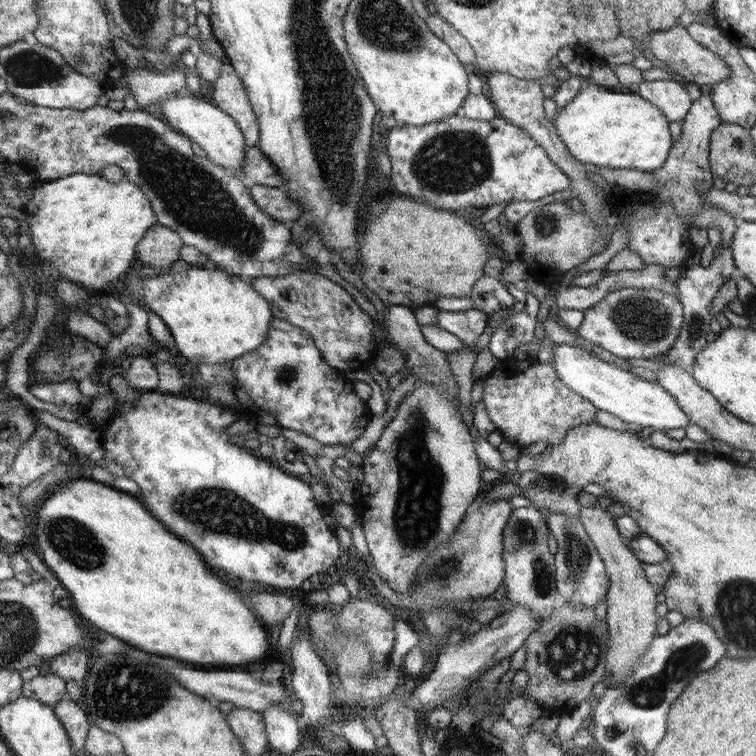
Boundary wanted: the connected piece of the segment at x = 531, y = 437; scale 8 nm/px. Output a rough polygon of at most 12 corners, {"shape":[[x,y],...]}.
{"shape":[[501,360],[482,381],[496,430],[520,450],[596,423],[551,363]]}

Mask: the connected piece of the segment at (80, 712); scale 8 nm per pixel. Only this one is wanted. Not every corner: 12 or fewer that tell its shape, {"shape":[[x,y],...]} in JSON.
{"shape":[[70,698],[54,708],[75,749],[84,753],[92,726],[88,714]]}

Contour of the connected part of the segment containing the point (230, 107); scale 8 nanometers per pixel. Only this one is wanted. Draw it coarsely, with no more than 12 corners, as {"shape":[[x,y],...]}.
{"shape":[[230,64],[211,85],[212,101],[242,128],[246,148],[259,122]]}

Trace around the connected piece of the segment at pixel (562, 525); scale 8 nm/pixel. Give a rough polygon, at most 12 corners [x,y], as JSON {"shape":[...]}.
{"shape":[[540,510],[558,545],[557,591],[595,609],[610,576],[578,516]]}

